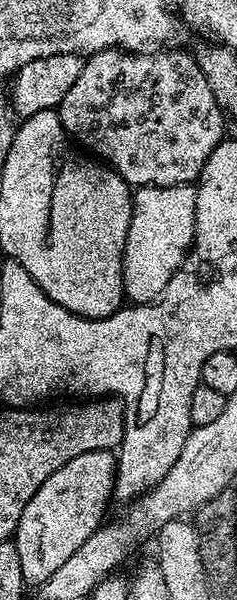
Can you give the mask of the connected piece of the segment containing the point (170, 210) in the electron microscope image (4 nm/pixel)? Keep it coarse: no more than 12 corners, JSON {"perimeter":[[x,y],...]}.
{"perimeter":[[195,184],[134,189],[123,294],[153,304],[195,240]]}

